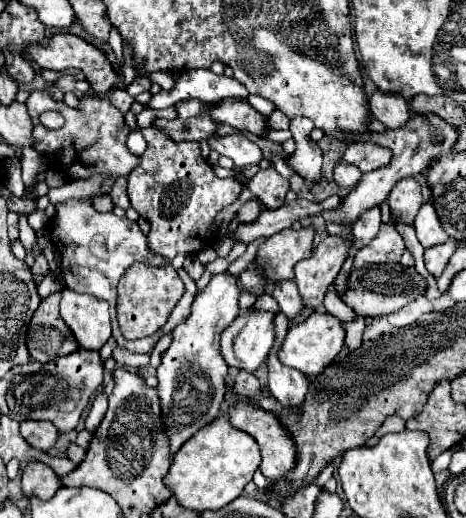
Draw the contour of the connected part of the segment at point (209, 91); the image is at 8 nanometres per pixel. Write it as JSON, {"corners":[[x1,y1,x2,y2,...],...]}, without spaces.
{"corners":[[193,69,185,71,173,91,159,91,157,95,151,97,147,107,153,109,165,109,169,105,175,105,185,99,201,99,205,103,219,103,227,97,239,97,245,99,249,93,247,89,237,83,233,77,225,75,215,75,209,69]]}

